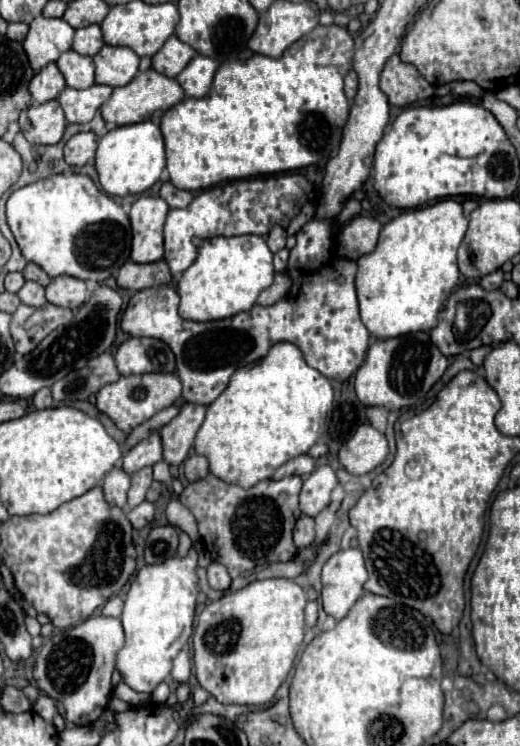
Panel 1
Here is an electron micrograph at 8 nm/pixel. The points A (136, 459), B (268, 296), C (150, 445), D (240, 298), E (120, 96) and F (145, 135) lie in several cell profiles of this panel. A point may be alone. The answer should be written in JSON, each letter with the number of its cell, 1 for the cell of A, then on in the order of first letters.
{"A":1,"B":2,"C":1,"D":3,"E":4,"F":5}

